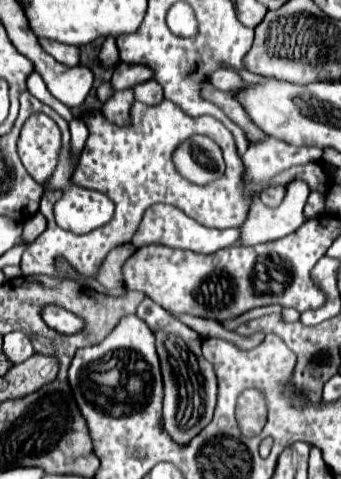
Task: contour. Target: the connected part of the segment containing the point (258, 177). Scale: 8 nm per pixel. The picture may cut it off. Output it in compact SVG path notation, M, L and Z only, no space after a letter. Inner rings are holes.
M267 136L263 142L249 146L249 152L245 152L245 184L261 184L269 180L269 176L275 176L291 166L307 164L321 160L323 150L319 148L303 148L303 146L291 146L277 138Z

